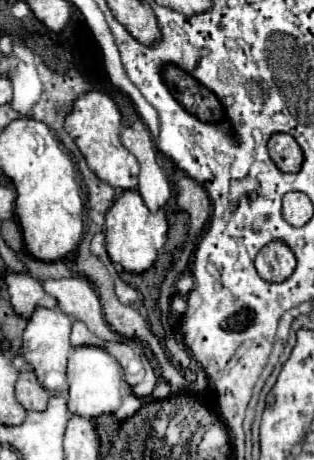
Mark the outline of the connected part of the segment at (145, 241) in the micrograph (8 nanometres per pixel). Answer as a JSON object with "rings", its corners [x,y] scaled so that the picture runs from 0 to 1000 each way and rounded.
{"rings":[[[398,413],[334,465],[334,535],[360,574],[385,574],[404,591],[462,591],[487,578],[500,548],[532,522],[532,474],[519,457],[494,465],[455,443],[436,413]]]}

